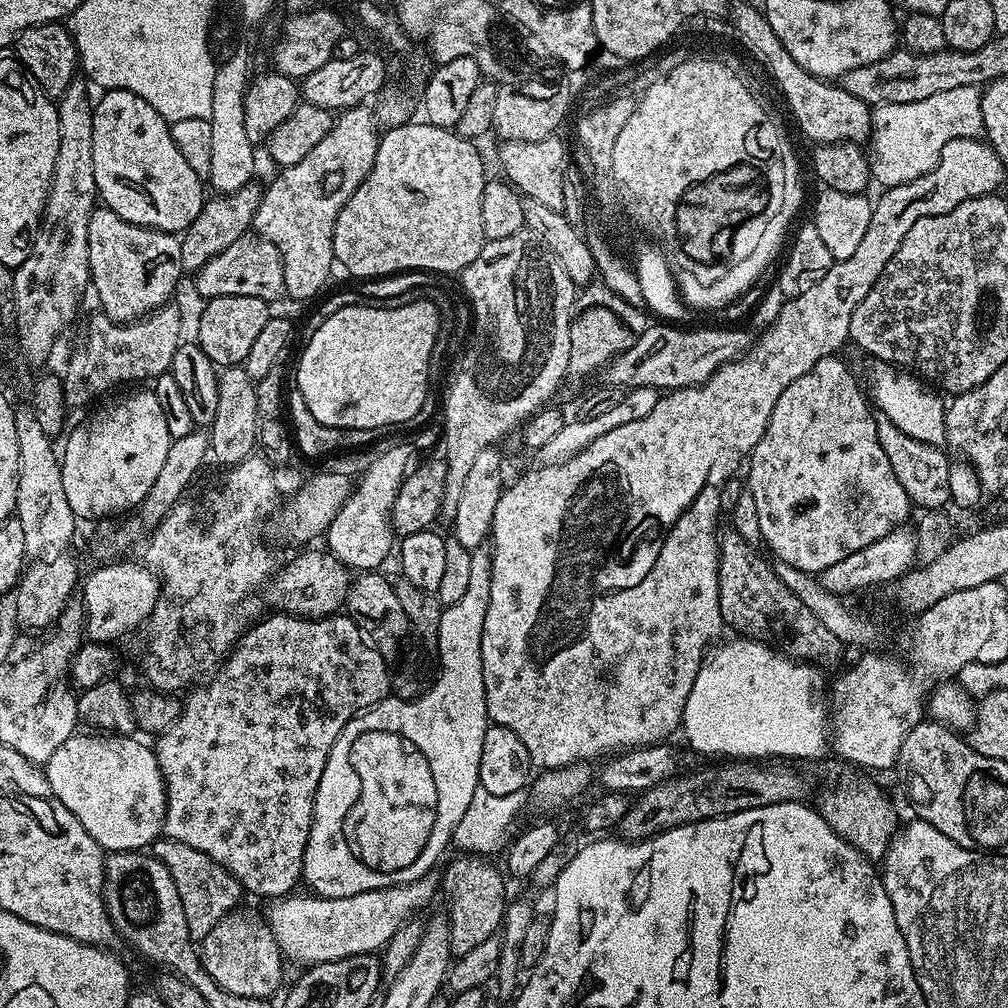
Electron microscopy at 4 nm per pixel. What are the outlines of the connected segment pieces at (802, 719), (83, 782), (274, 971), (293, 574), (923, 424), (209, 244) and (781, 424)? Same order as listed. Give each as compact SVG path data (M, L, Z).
M732 639L736 640L717 643L705 655L694 686L690 686L682 721L687 747L696 754L701 752L704 756L731 758L736 762L764 762L767 756L785 756L788 762L816 760L824 751L829 751L830 716L825 701L824 704L820 701L820 690L824 686L821 669L812 662L793 660L763 640Z
M80 735L66 738L50 754L46 765L50 790L109 853L147 849L161 839L166 814L166 790L155 751L132 736Z
M233 910L223 916L206 934L199 945L200 963L206 974L222 990L242 998L268 1000L276 991L281 991L280 983L284 980L285 957L280 951L278 942L272 936L272 930L263 919L247 916L241 910Z
M304 552L273 575L265 591L269 602L276 607L273 609L293 616L319 618L339 613L345 607L350 583L349 569L335 556L321 552Z
M873 359L871 363L872 369L868 372L872 379L870 396L879 415L890 418L890 422L894 422L902 434L910 434L910 438L918 438L927 444L943 445L945 401L940 401L941 397L921 377L901 370L894 364L887 364L885 360Z
M253 182L242 186L237 192L216 194L205 199L198 218L194 218L194 222L190 222L188 229L180 236L182 266L185 273L199 272L202 266L206 266L206 262L210 262L210 258L226 250L230 242L238 242L238 238L252 228L252 219L258 210L262 195L261 185L258 184Z
M836 354L822 358L822 362L818 362L818 366L814 366L810 370L806 370L806 374L802 374L802 378L798 378L798 382L790 382L790 386L786 386L786 390L782 393L782 398L778 398L778 406L774 406L774 414L770 414L770 422L766 426L766 430L762 434L758 446L754 446L752 455L746 464L746 472L748 468L748 480L746 479L746 486L750 489L751 493L754 494L755 505L758 508L758 523L761 526L761 541L763 541L764 544L768 543L769 550L773 552L771 555L775 557L775 559L781 560L782 562L788 562L790 566L797 567L798 570L813 574L825 572L827 568L834 566L834 562L842 562L842 558L850 558L850 554L854 554L854 550L862 550L862 546L870 546L870 542L878 542L880 538L886 538L888 534L896 528L901 527L901 525L907 521L904 519L908 516L908 508L910 509L910 501L906 494L906 490L902 490L898 478L894 478L894 470L890 470L890 458L886 458L886 450L882 450L882 442L878 442L876 416L874 415L873 409L870 407L869 397L865 394L865 391L863 394L860 390L860 384L856 381L855 374L839 360L840 358L841 357Z

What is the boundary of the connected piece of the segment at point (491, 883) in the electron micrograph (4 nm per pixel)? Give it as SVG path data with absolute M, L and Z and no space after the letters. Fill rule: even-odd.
M460 854L457 860L448 864L448 873L442 876L442 888L448 891L452 905L446 909L448 929L450 930L450 946L453 957L467 954L486 942L486 938L497 935L504 923L506 895L504 896L504 880L506 876L499 867L491 864L491 859L477 854Z

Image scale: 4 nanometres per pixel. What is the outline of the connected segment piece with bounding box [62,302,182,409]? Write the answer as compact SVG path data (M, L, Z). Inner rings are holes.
M172 302L163 304L149 316L142 316L127 324L117 324L103 314L90 317L84 328L84 337L73 350L62 375L65 405L72 409L91 400L99 401L104 398L99 396L107 392L115 393L125 386L135 385L132 384L135 380L155 381L156 377L169 371L174 350L182 343L180 312L174 305Z

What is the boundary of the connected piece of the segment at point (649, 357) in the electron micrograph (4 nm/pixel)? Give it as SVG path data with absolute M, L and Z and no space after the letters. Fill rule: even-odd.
M656 322L648 326L644 333L628 350L616 356L607 365L607 383L614 388L654 388L671 390L689 388L704 384L722 367L750 347L750 336L739 332L739 327L692 328L687 332L684 326L673 326L668 322Z

